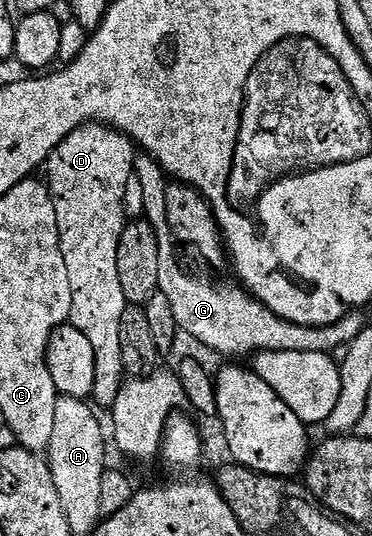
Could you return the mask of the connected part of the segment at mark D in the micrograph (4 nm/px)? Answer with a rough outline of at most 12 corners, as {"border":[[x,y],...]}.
{"border":[[73,131],[45,166],[94,400],[125,381],[117,276],[136,146]]}

